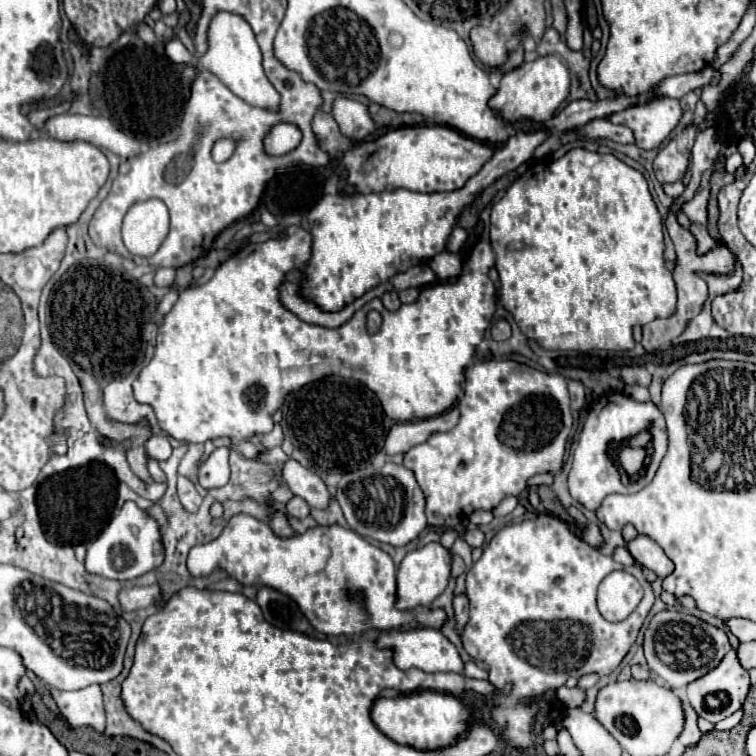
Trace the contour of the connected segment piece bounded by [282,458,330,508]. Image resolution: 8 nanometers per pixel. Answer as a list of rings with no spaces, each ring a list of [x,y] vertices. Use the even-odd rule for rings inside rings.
[[[288,458],[282,464],[282,480],[290,488],[294,496],[300,496],[306,500],[312,508],[326,508],[330,494],[326,490],[326,484],[308,468],[304,468],[298,460]]]

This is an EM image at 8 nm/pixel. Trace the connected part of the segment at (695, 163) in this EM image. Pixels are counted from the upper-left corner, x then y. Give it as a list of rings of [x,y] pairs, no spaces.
[[[706,128],[704,132],[700,132],[696,136],[696,142],[692,148],[692,180],[686,186],[686,192],[682,196],[674,198],[674,204],[670,206],[670,214],[678,214],[682,210],[682,206],[694,198],[702,172],[714,164],[714,160],[718,158],[718,152],[720,152],[720,142],[716,138],[714,128]]]

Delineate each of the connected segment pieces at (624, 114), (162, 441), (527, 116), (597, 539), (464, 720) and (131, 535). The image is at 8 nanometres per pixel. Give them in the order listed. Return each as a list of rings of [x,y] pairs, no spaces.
[[[652,98],[644,104],[628,106],[610,116],[612,124],[632,128],[636,144],[642,148],[658,148],[682,120],[682,106],[676,98]]]
[[[154,434],[146,442],[146,454],[154,460],[168,460],[172,454],[172,444],[168,442],[166,434]]]
[[[540,56],[532,62],[524,62],[522,66],[514,68],[512,72],[504,74],[500,80],[500,88],[490,98],[488,106],[508,124],[524,122],[544,122],[554,116],[560,104],[566,100],[570,92],[570,76],[568,68],[558,56]]]
[[[590,524],[590,526],[582,532],[582,538],[584,538],[588,544],[592,544],[592,548],[594,548],[594,546],[600,548],[600,546],[604,544],[604,536],[602,536],[598,524]]]
[[[432,690],[414,692],[408,696],[394,696],[394,698],[378,698],[372,708],[374,724],[394,742],[408,744],[420,750],[434,750],[454,744],[468,728],[474,714],[468,706],[464,706],[456,696],[440,694]]]
[[[128,500],[108,522],[98,538],[88,544],[86,554],[86,570],[104,578],[114,580],[132,580],[154,568],[158,568],[164,560],[162,534],[156,518],[152,518],[146,510],[142,510],[136,502]]]

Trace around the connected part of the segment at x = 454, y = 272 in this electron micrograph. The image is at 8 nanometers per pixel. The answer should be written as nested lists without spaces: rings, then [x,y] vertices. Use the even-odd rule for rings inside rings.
[[[440,252],[440,254],[436,254],[436,256],[430,260],[430,268],[436,272],[436,276],[438,276],[440,280],[460,276],[460,270],[462,270],[460,254]]]

